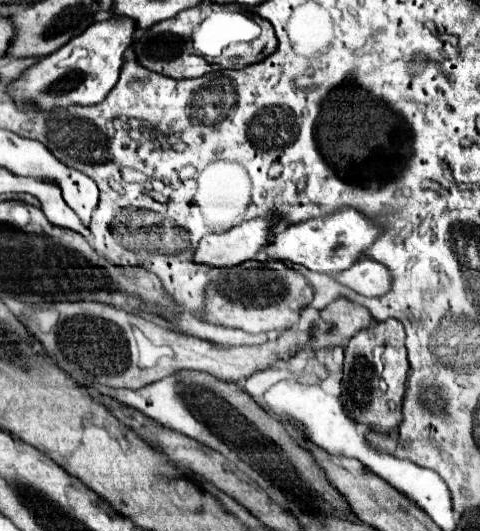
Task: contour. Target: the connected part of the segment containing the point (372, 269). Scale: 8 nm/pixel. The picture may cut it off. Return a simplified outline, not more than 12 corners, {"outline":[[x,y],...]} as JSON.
{"outline":[[367,258],[333,278],[361,296],[391,288],[387,268]]}

